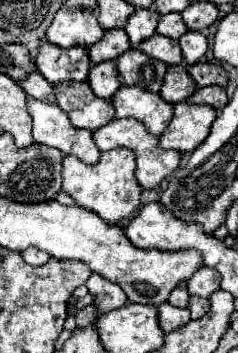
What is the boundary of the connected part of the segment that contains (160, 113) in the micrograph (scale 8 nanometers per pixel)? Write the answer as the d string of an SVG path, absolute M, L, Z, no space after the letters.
M121 86L119 92L111 98L111 102L117 110L117 114L115 114L117 118L135 118L135 120L143 122L151 134L157 134L157 136L161 136L165 132L165 128L169 126L169 122L173 118L173 104L165 102L159 94L141 90L137 86Z

